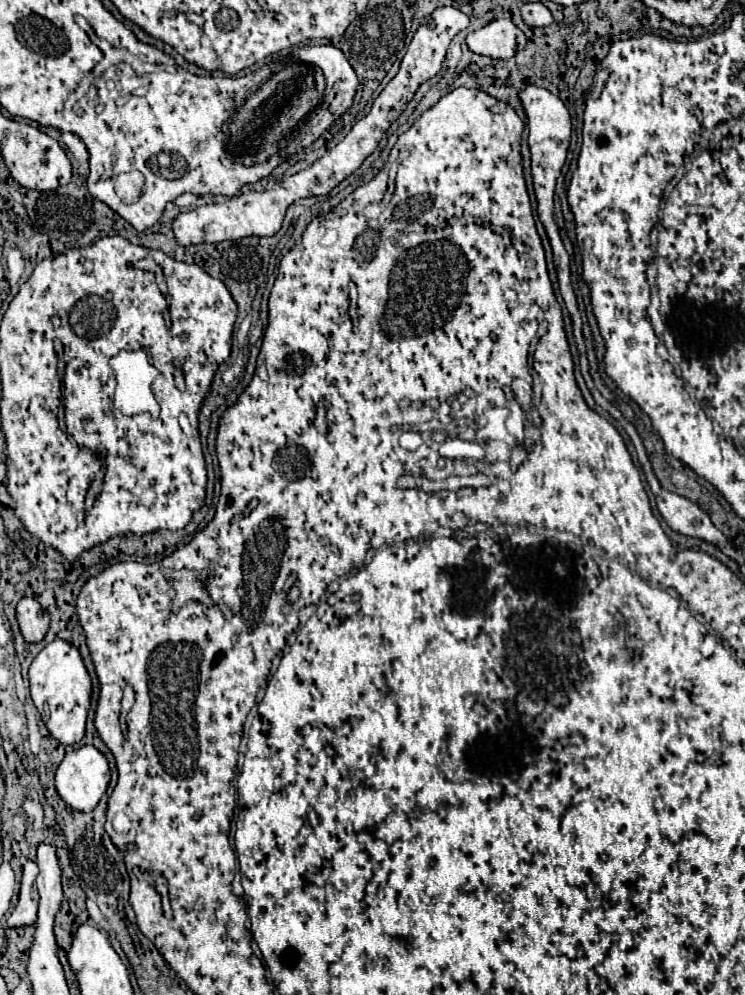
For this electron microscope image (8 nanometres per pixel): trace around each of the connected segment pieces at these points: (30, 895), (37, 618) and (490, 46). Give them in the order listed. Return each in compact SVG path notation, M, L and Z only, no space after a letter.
M28 859L22 865L22 883L20 883L20 893L18 893L18 903L6 921L8 927L22 927L22 925L36 923L36 911L38 911L36 875L38 875L38 865L32 859Z
M24 597L18 601L16 619L18 619L20 631L28 643L42 641L50 629L50 615L42 609L38 599L34 599L34 597Z
M494 19L466 37L470 51L492 59L510 59L526 47L526 35L510 19Z

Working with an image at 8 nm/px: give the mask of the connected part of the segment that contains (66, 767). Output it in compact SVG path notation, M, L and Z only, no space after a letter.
M82 745L78 749L72 749L66 753L62 763L56 771L56 791L58 795L74 809L78 811L92 811L100 797L106 793L110 783L110 765L102 751L98 751L94 745Z

